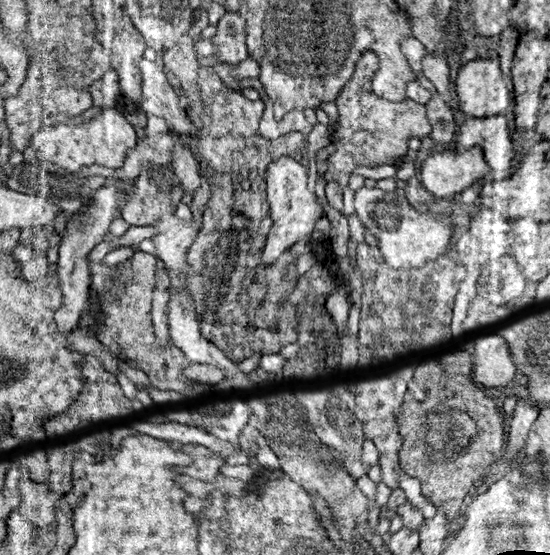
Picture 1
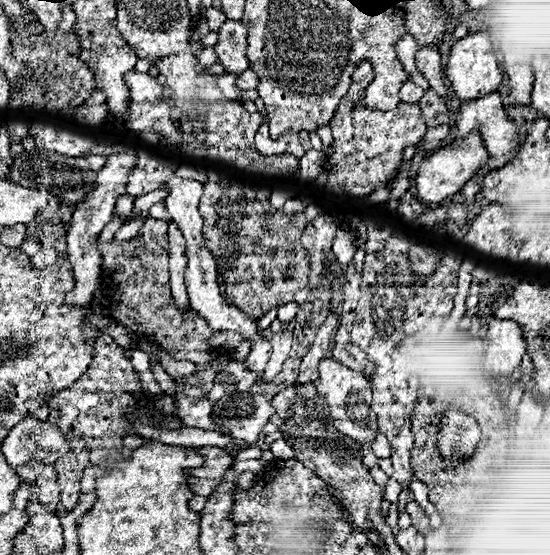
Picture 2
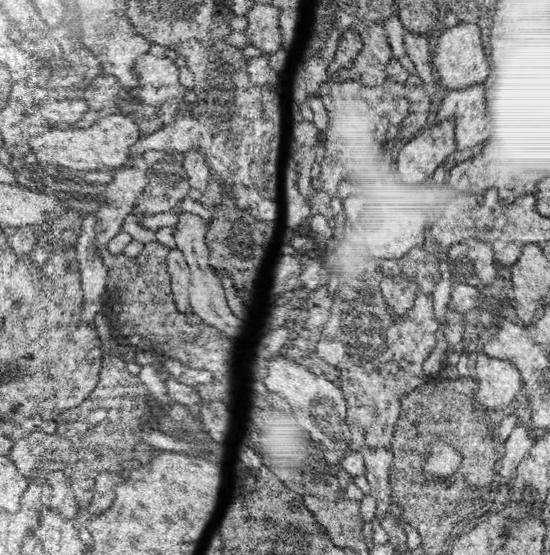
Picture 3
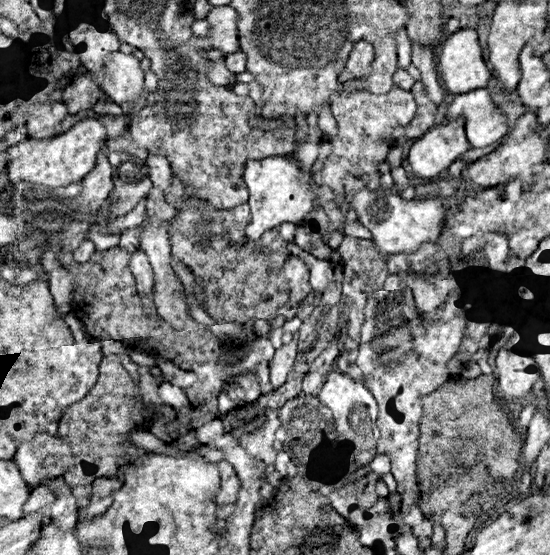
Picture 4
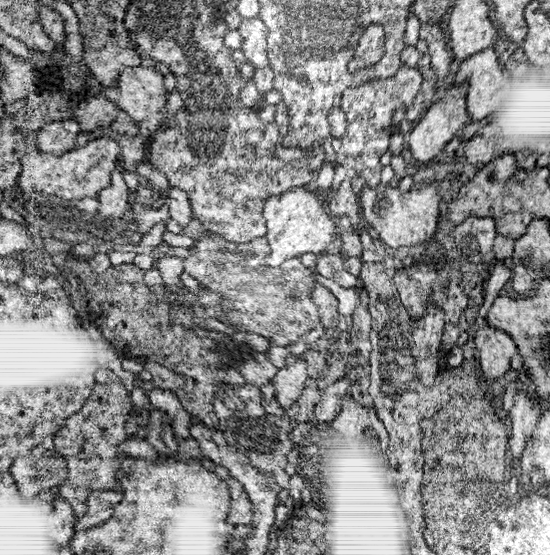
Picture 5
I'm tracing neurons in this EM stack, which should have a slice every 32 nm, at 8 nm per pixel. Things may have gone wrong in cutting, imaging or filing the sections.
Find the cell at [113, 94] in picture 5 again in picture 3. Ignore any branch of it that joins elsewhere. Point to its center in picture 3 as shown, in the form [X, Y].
[156, 74]

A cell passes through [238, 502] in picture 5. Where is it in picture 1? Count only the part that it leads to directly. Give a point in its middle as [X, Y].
[205, 462]

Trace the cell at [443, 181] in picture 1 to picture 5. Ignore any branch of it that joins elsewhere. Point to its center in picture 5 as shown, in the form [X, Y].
[431, 134]

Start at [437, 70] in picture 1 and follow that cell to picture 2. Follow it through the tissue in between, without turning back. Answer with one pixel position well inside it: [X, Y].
[428, 58]

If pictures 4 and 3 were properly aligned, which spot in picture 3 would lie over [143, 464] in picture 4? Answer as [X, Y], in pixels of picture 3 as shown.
[149, 460]

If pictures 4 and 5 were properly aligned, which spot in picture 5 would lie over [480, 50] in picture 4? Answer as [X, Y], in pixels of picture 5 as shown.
[486, 9]

